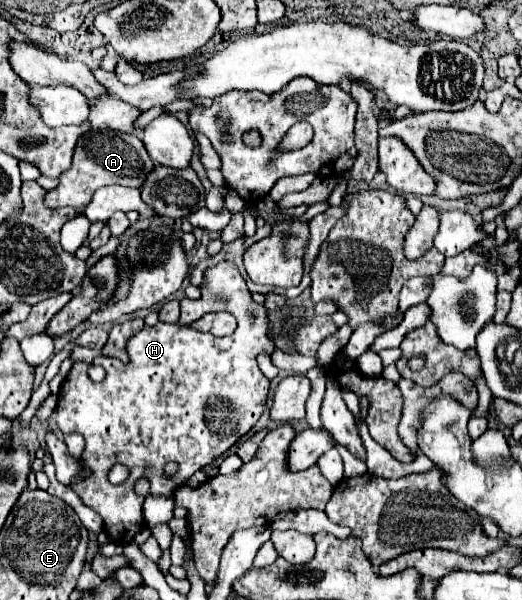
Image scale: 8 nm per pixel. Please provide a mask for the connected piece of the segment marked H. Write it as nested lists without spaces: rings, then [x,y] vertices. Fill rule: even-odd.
[[[221,262],[205,272],[205,284],[201,286],[199,300],[181,300],[181,318],[177,324],[157,322],[155,326],[145,326],[139,334],[129,340],[127,352],[129,362],[123,364],[117,358],[97,356],[93,364],[101,364],[107,376],[101,382],[93,382],[87,376],[87,362],[75,362],[71,372],[59,390],[59,402],[55,408],[57,426],[63,434],[79,432],[85,438],[83,460],[85,466],[93,472],[89,480],[81,480],[81,484],[73,484],[73,490],[79,494],[83,504],[93,508],[101,518],[107,536],[115,544],[127,544],[135,538],[135,534],[143,528],[143,496],[135,492],[135,482],[139,478],[149,480],[149,492],[157,494],[173,494],[177,486],[187,480],[193,472],[209,466],[215,458],[227,452],[243,434],[251,430],[251,426],[259,420],[265,410],[265,398],[269,392],[269,380],[261,374],[257,366],[259,352],[273,352],[275,340],[269,336],[267,312],[263,303],[256,303],[251,292],[245,286],[239,270],[231,262]],[[209,312],[229,312],[237,318],[237,330],[231,336],[217,338],[213,334],[203,334],[191,324]],[[115,462],[127,464],[129,480],[123,486],[113,486],[107,480],[107,474]],[[177,462],[179,468],[171,478],[165,478],[165,464]]]

